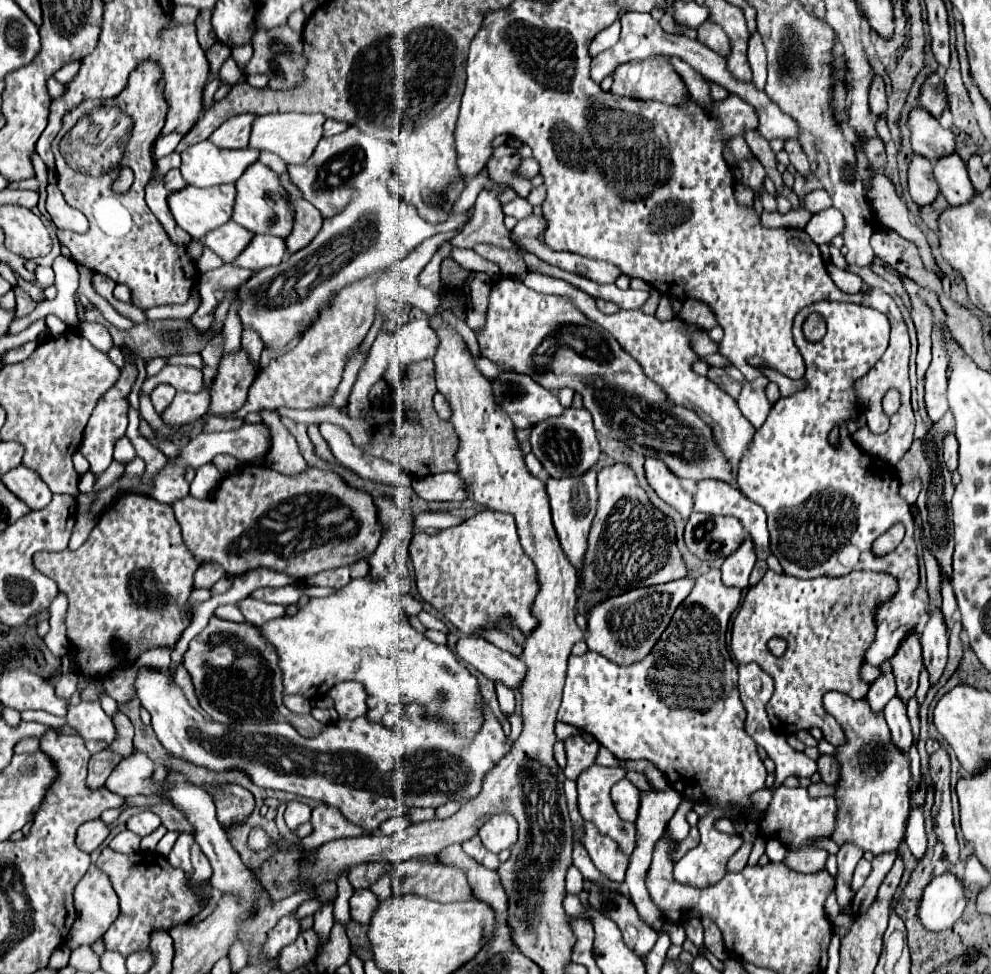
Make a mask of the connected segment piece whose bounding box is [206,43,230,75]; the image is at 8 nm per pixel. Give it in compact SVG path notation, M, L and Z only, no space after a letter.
M216 43L208 53L206 53L208 61L210 61L210 71L214 75L218 75L218 69L222 67L222 63L230 57L230 49L224 47L224 43Z

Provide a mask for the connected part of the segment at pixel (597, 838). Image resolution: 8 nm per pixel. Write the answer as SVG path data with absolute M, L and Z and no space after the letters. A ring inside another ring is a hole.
M584 821L582 829L584 829L582 845L586 847L586 851L592 859L592 863L596 865L596 869L604 877L622 883L630 857L624 855L624 851L618 847L618 843L614 839L606 837L606 835L600 835L600 831L596 831L596 827L592 823Z

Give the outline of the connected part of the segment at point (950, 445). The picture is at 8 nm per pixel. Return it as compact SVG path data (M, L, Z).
M952 433L944 439L944 461L950 471L954 471L958 467L958 441Z

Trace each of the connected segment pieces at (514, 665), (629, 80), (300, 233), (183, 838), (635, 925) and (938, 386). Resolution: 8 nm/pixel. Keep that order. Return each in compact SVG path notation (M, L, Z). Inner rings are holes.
M462 635L456 643L456 653L466 663L474 665L484 677L494 683L502 683L512 691L520 689L520 683L524 681L524 675L528 671L522 657L500 651L496 645L488 643L482 637Z
M656 57L656 59L642 59L634 63L624 63L614 71L614 83L612 93L620 97L632 97L632 99L654 99L662 101L666 105L682 105L686 99L686 87L682 77L674 71L668 57Z
M280 175L284 187L290 191L292 199L294 199L294 207L296 207L296 221L294 221L294 231L288 235L286 245L288 245L288 253L296 253L300 249L304 249L320 231L322 227L322 219L320 219L320 211L310 205L308 201L304 201L300 197L300 191L296 187L292 187L288 175Z
M180 833L174 849L168 855L168 861L172 867L186 871L192 885L200 885L212 875L208 857L200 851L200 847L196 847L196 839L190 833Z
M592 883L590 887L586 887L586 893L588 893L588 903L620 927L624 935L624 943L632 951L644 957L654 947L658 939L658 931L654 931L648 923L640 919L628 895L602 887L598 883Z
M940 324L934 325L932 331L932 363L924 375L924 405L930 421L938 421L948 411L946 399L946 367L948 351L942 345Z

